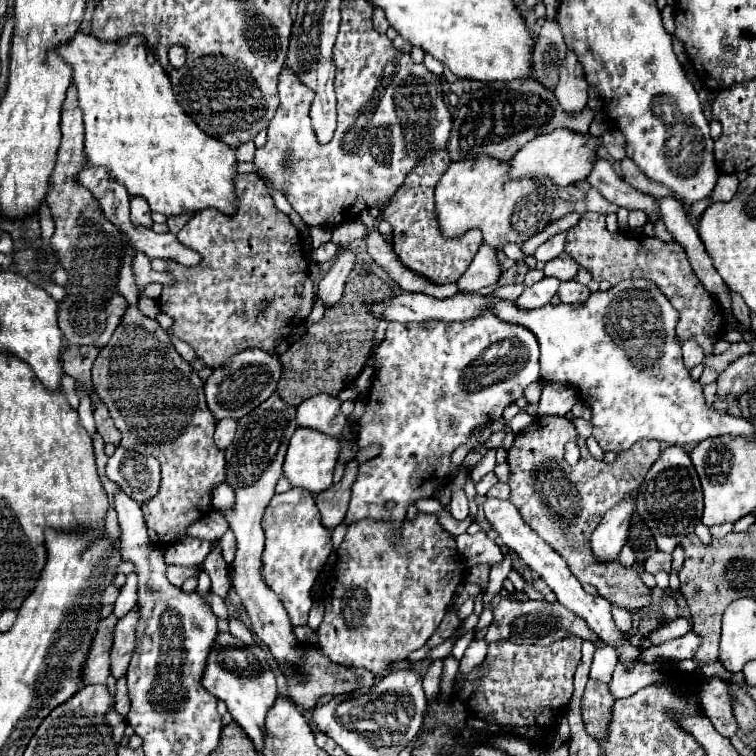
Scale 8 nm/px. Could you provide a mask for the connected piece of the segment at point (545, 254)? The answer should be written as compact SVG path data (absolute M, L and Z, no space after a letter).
M556 233L554 237L550 237L546 243L542 243L534 257L540 261L540 263L546 263L546 261L552 261L554 257L558 257L562 251L564 251L564 243L566 243L566 233Z

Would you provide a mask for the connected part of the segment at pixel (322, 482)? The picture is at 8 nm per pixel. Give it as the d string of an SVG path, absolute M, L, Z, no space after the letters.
M358 399L356 401L356 409L354 413L348 417L344 431L340 433L340 437L332 437L328 433L320 433L316 429L308 429L308 427L298 427L290 439L288 445L288 453L286 453L286 461L284 461L284 475L288 477L288 481L292 483L292 487L302 487L308 489L310 493L322 493L332 485L332 473L334 467L338 463L338 453L340 453L340 441L344 437L352 439L352 431L358 423L358 415L364 415L364 407L366 407L366 399Z

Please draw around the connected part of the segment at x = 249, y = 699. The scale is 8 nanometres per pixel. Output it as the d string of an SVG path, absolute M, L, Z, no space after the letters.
M218 633L208 653L200 683L208 693L212 693L216 699L226 703L232 719L246 731L246 735L252 739L256 749L260 749L262 733L264 733L262 723L264 723L266 711L270 709L270 705L274 705L274 699L278 695L276 677L264 657L264 651L258 645L238 647L236 637L232 633Z

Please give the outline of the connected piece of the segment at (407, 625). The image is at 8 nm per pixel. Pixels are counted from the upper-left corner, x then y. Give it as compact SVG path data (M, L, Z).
M418 513L414 519L404 519L404 529L396 537L390 521L362 519L348 527L348 533L338 549L338 559L332 577L324 591L324 621L318 627L322 653L346 667L364 667L376 677L390 671L392 663L402 663L408 655L426 645L452 603L458 581L462 583L462 559L456 549L456 537L442 529L436 513Z

